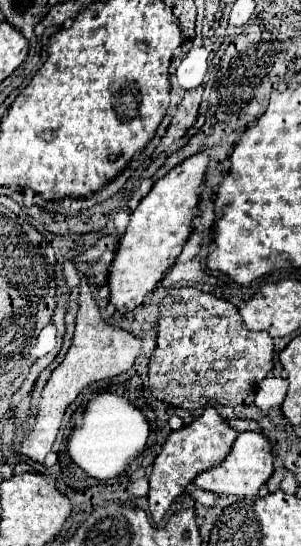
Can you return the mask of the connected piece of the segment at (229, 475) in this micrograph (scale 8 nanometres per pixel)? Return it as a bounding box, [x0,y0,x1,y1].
[195,432,273,496]

